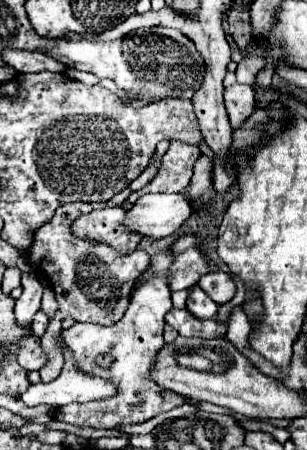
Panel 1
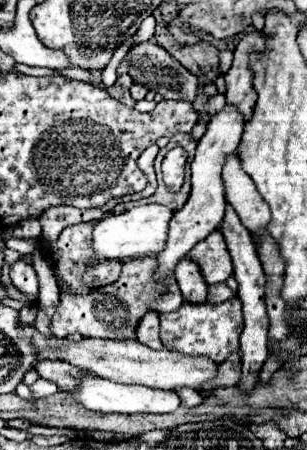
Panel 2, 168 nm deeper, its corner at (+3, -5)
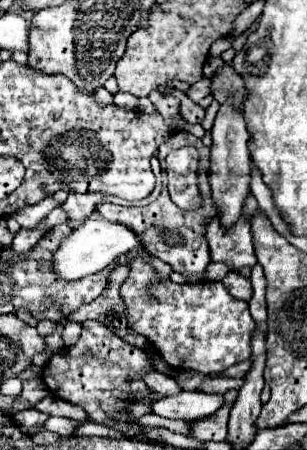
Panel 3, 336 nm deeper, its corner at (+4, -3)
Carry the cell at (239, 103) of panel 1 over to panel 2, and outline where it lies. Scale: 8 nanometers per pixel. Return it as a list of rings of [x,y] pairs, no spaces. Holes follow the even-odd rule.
[[[225,104],[225,108],[211,118],[205,136],[199,140],[197,146],[197,154],[195,160],[191,162],[191,196],[187,200],[187,204],[183,206],[183,210],[175,212],[169,224],[169,240],[165,244],[165,250],[157,256],[159,260],[159,268],[155,270],[155,280],[159,276],[157,282],[165,282],[167,278],[173,278],[175,274],[175,266],[177,262],[189,254],[189,250],[203,238],[207,238],[207,234],[211,234],[223,220],[225,214],[225,190],[223,190],[223,180],[221,180],[221,168],[223,168],[223,160],[229,154],[235,154],[235,148],[239,146],[243,134],[243,116],[239,114],[239,110],[231,104]]]

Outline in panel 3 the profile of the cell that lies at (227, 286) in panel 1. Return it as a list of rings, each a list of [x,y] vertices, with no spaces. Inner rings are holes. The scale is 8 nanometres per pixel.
[[[230,272],[224,276],[222,280],[224,288],[234,296],[234,298],[240,298],[240,300],[250,300],[252,298],[252,286],[250,286],[250,280],[242,278],[238,272]]]

